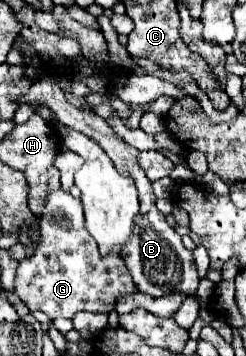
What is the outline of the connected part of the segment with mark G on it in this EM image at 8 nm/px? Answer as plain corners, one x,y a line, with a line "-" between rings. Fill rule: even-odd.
62,189
52,191
40,215
40,243
36,245
36,253
18,265
16,275
16,295
26,303
30,313
40,309
50,319
72,319
80,311
110,313
120,295
136,291
120,255
106,255
100,261
98,245
84,229
80,199

